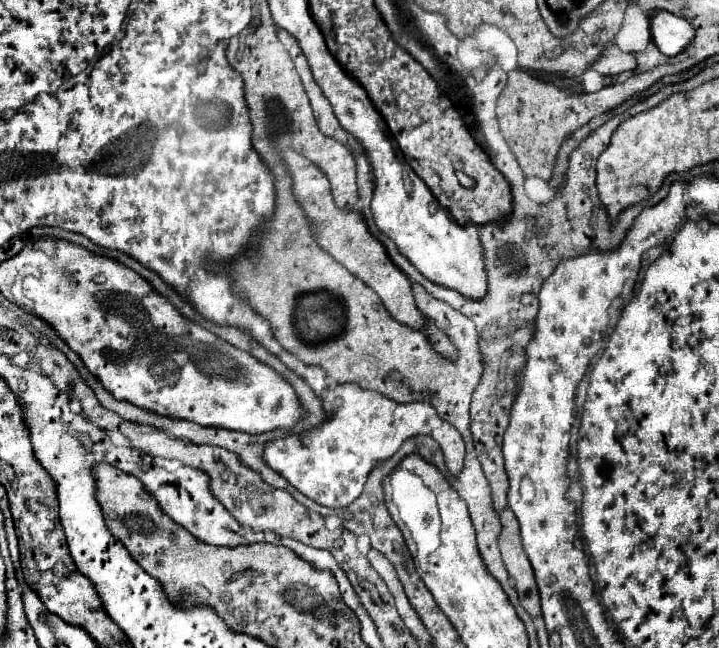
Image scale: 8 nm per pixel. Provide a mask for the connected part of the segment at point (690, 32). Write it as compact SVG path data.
M657 12L651 16L651 36L665 56L677 56L693 42L695 28L671 12Z

